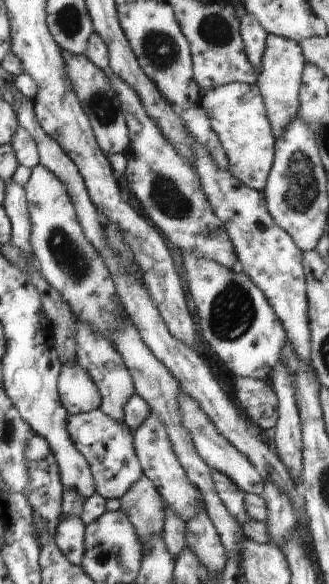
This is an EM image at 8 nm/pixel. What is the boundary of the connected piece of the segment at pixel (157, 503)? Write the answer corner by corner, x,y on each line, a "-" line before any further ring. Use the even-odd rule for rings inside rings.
143,475
120,500
120,510
131,520
143,546
156,535
161,536
166,504
150,478

